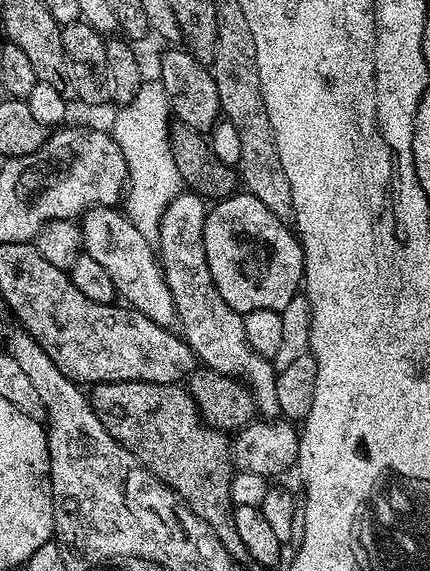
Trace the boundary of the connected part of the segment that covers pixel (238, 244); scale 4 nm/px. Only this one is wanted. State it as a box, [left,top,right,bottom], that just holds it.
[203,193,303,315]

